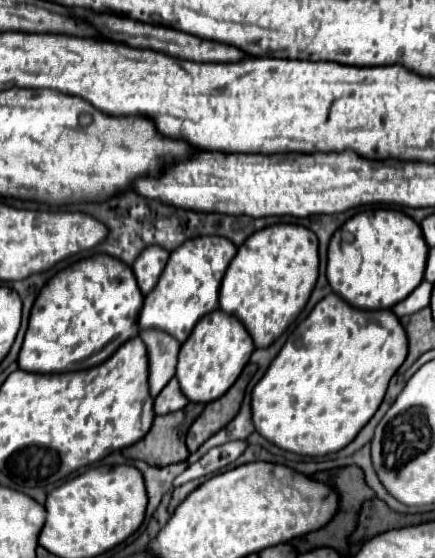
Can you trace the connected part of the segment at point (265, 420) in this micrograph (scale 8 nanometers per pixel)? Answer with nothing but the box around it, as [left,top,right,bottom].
[251,293,407,455]

